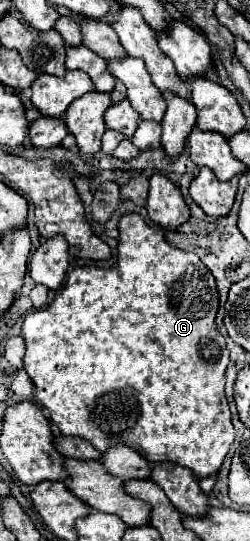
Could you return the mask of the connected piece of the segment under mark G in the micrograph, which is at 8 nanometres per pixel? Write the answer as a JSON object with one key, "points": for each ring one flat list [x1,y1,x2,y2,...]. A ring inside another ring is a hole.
{"points":[[126,214,120,220,120,240,118,240,118,262,114,268,96,268,96,266,82,266,68,274,68,280,62,290,58,290,54,302,42,310,34,310,24,318,22,336,26,340,26,354,24,354,24,370,30,376,36,392,34,398,46,406,50,412,50,420,58,426,64,436,78,436,88,440,100,452,106,452,110,446,124,444,136,450,140,456,146,456,148,462,172,462,178,466,190,468,198,478,206,478,218,474,228,448,234,440,234,426,230,420,230,408,224,396,224,382,226,382,226,366,228,366,228,350,224,344,224,336,218,334,214,318,218,310,218,290,214,276,210,270,194,256,192,252,184,252,174,248,166,242,162,230,148,226,140,214]]}

